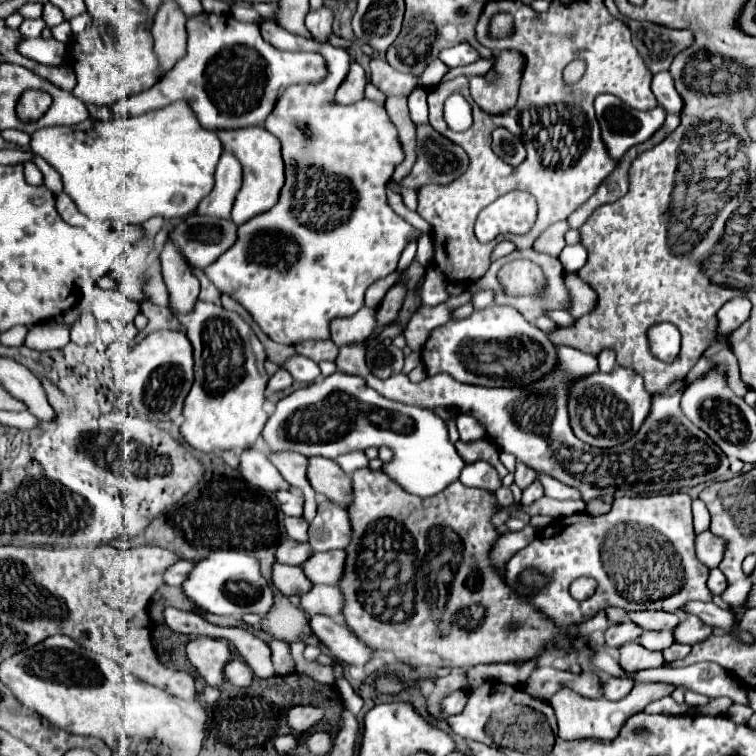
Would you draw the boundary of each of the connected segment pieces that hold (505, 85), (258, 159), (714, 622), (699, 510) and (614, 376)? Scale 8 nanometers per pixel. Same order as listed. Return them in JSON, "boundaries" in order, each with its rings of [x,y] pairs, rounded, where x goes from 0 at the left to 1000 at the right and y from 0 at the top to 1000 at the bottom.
{"boundaries":[[[[673,69],[673,77],[657,77],[655,93],[660,95],[657,108],[644,108],[639,99],[620,106],[622,124],[634,143],[644,151],[668,151],[684,135],[687,106],[693,93],[693,77],[684,69]]],[[[321,169],[321,172],[298,172],[287,175],[292,180],[295,196],[308,201],[319,217],[321,217],[321,246],[311,262],[306,291],[319,299],[335,286],[348,283],[351,278],[358,278],[361,270],[366,270],[372,249],[377,243],[377,217],[372,209],[372,190],[369,185],[353,175],[351,169]]],[[[917,794],[917,796],[906,799],[901,804],[901,810],[903,812],[919,812],[933,825],[938,825],[943,831],[956,831],[959,836],[970,836],[975,831],[975,823],[964,812],[964,807],[954,807],[943,796],[922,796],[922,794]]],[[[925,659],[917,661],[917,698],[919,698],[919,706],[927,706],[938,698],[938,675]]],[[[816,484],[806,495],[787,492],[769,503],[761,503],[753,511],[750,545],[755,566],[766,582],[782,590],[808,593],[832,582],[832,577],[843,571],[853,550],[858,548],[858,534],[861,534],[861,521],[853,516],[851,500],[843,497],[843,492],[835,487]]]]}

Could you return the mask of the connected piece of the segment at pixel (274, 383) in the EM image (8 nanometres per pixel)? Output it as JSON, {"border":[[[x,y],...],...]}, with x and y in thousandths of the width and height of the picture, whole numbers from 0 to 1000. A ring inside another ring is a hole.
{"border":[[[369,487],[369,489],[358,497],[358,503],[356,503],[356,508],[353,508],[353,521],[366,519],[366,516],[377,516],[377,513],[382,513],[385,508],[388,508],[385,495],[382,495],[377,487]]]}

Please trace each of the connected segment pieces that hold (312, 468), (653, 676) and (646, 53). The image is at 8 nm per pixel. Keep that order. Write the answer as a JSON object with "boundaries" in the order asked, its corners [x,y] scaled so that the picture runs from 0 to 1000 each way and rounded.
{"boundaries":[[[[409,606],[409,638],[427,659],[462,669],[467,656],[467,640],[443,608]]],[[[925,876],[906,884],[866,884],[866,886],[848,886],[837,892],[837,899],[843,902],[882,902],[893,907],[903,907],[909,913],[933,918],[938,923],[962,921],[970,929],[988,931],[988,913],[975,894],[967,889],[959,889],[951,878],[943,876]]],[[[824,24],[837,42],[837,58],[848,69],[853,85],[864,98],[885,93],[890,77],[917,58],[914,40],[888,40],[864,29],[843,29]]]]}

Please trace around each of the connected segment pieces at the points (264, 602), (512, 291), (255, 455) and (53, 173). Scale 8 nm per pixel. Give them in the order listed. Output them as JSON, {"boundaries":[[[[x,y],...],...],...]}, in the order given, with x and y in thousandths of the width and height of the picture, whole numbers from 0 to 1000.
{"boundaries":[[[[284,728],[279,735],[261,743],[255,759],[250,759],[242,772],[242,780],[266,807],[290,815],[321,817],[329,810],[348,815],[361,802],[361,770],[348,765],[343,741],[313,728]]],[[[681,344],[660,357],[660,373],[672,390],[713,392],[721,378],[721,362],[700,344]]],[[[340,590],[324,593],[316,601],[316,624],[324,635],[329,635],[332,640],[340,640],[343,646],[351,646],[356,651],[388,648],[382,640],[377,640],[377,635],[366,624],[366,619],[353,608],[351,598],[343,595]]],[[[46,206],[44,214],[46,214],[46,217],[52,220],[52,225],[57,228],[57,243],[60,243],[67,254],[81,257],[81,254],[83,254],[83,241],[81,241],[78,228],[75,228],[75,225],[62,214],[62,212],[57,212],[54,206]]]]}

